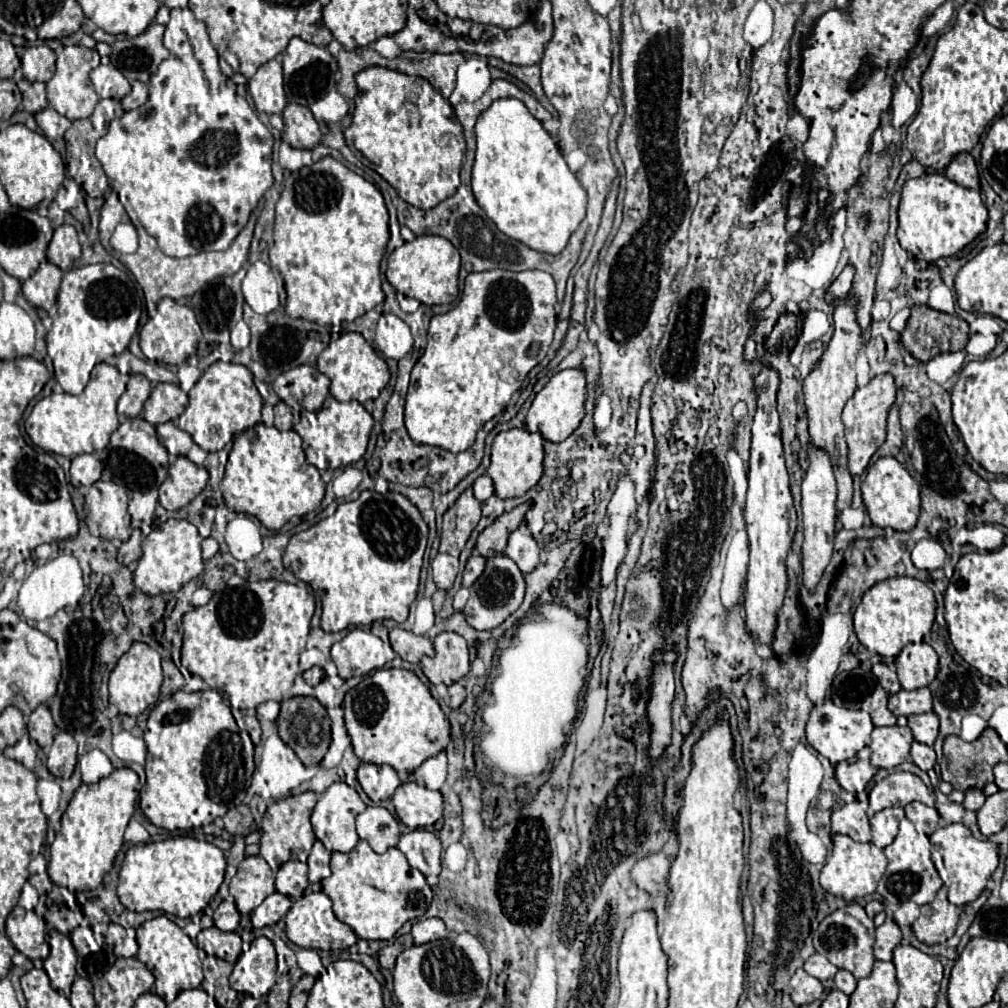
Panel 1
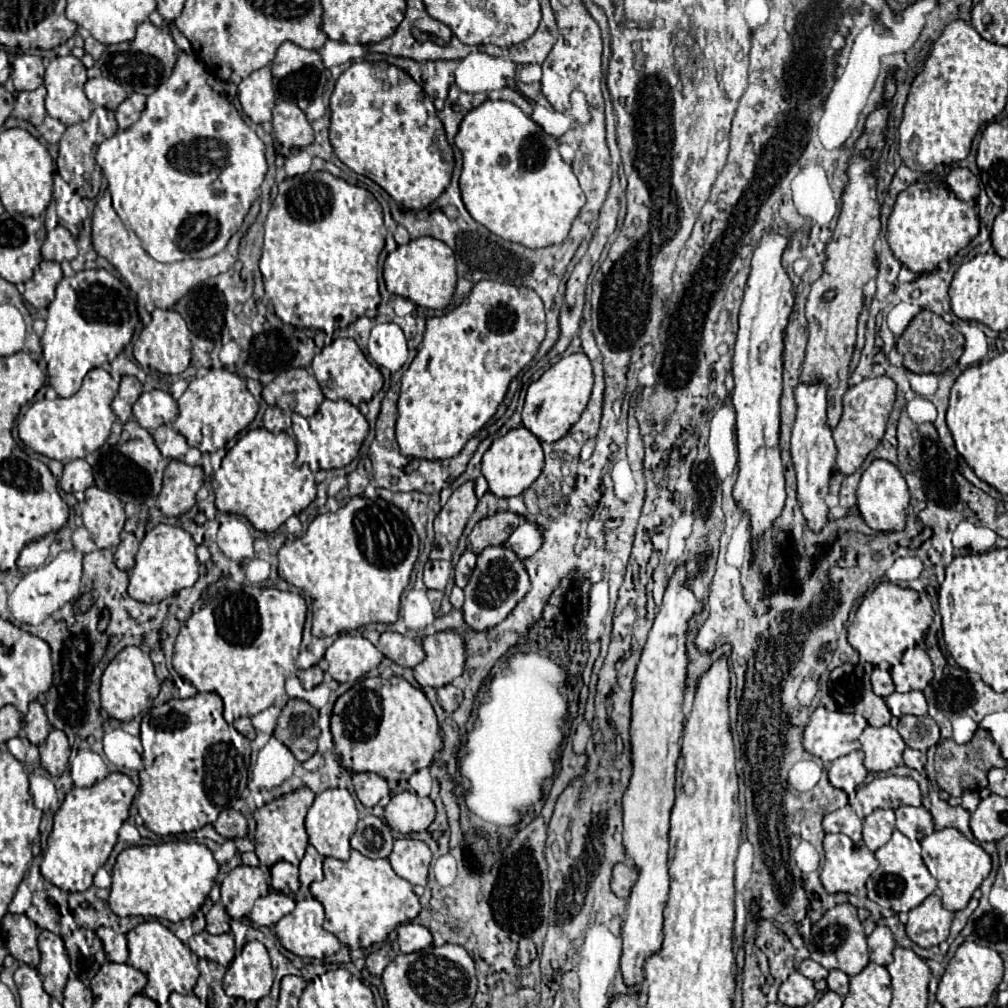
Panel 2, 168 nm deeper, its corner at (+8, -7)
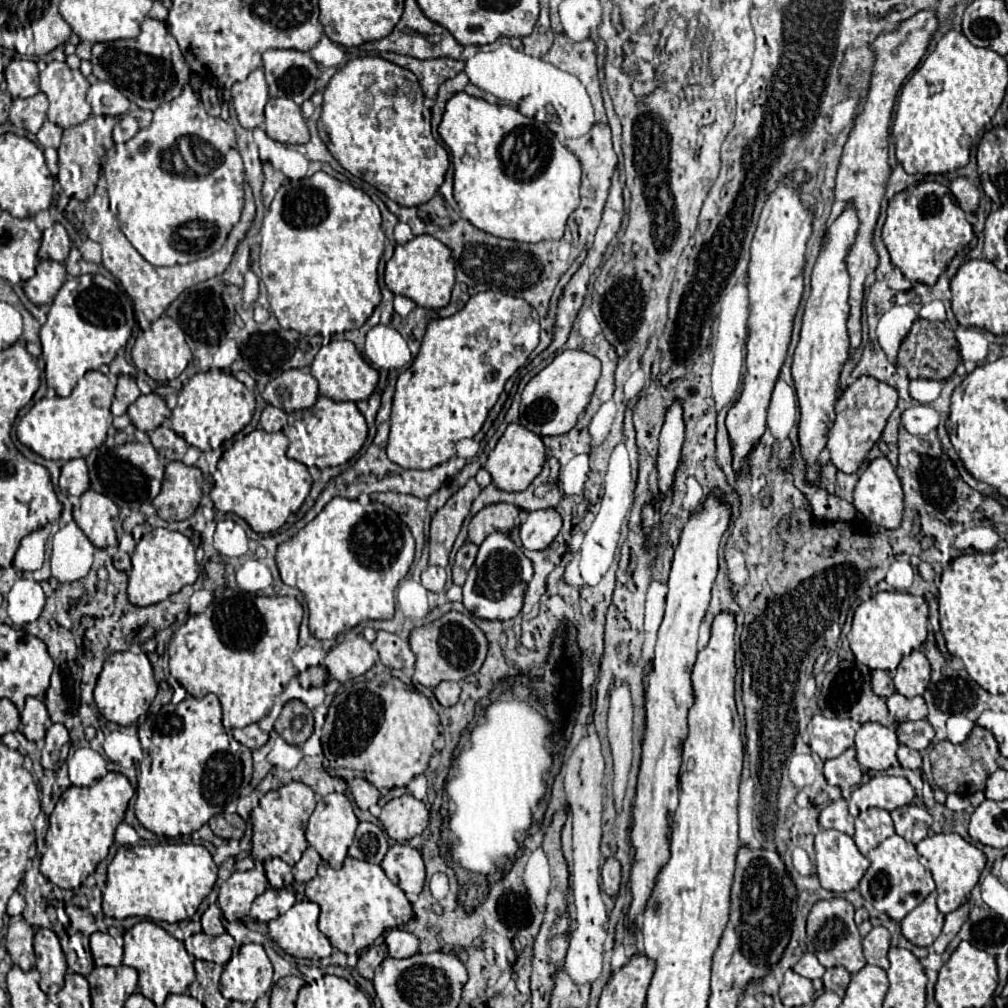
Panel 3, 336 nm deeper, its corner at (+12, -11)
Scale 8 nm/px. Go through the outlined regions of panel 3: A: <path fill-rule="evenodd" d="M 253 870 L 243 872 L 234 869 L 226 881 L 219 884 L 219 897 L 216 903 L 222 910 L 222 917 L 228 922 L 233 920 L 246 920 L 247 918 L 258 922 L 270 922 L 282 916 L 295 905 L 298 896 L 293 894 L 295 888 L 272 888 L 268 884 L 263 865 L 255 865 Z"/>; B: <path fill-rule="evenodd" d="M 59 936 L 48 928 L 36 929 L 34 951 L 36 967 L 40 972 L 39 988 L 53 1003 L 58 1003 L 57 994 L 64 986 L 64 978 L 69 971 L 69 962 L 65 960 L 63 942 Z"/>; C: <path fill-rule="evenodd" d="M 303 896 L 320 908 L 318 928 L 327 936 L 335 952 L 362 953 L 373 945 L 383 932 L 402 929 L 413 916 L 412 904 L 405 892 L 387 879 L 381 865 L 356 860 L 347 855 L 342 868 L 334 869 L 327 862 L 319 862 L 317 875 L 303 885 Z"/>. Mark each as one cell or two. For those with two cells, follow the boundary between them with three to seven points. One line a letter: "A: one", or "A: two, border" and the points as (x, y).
A: two, border (269, 887), (252, 902), (247, 914), (248, 917)
B: one
C: one

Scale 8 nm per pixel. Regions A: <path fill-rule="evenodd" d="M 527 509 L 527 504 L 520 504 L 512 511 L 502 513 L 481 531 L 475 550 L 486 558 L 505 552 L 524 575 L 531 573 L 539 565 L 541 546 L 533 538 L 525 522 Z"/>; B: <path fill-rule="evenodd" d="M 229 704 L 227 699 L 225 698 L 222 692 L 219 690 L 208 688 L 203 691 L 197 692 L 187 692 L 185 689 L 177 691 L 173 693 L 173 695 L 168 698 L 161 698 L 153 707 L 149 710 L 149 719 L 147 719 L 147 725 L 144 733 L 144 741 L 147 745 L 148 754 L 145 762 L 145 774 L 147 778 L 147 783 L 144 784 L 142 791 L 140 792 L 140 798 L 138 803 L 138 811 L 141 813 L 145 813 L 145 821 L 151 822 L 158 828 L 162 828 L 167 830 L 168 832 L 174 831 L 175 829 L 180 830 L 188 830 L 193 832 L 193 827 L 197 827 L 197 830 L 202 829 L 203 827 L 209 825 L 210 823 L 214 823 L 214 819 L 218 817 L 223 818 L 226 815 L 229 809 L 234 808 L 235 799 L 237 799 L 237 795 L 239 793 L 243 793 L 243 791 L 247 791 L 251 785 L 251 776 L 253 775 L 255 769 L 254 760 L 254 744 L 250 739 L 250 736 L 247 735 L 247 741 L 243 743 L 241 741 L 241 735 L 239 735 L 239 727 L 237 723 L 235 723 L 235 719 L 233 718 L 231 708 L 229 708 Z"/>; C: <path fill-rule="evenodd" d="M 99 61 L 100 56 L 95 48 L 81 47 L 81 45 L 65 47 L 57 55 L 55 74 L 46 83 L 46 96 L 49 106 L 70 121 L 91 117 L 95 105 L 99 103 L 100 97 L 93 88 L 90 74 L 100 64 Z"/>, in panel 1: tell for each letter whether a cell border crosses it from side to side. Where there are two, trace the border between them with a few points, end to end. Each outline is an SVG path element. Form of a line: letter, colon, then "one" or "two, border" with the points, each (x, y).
A: two, border (524, 520), (508, 536), (505, 551)
B: one
C: one

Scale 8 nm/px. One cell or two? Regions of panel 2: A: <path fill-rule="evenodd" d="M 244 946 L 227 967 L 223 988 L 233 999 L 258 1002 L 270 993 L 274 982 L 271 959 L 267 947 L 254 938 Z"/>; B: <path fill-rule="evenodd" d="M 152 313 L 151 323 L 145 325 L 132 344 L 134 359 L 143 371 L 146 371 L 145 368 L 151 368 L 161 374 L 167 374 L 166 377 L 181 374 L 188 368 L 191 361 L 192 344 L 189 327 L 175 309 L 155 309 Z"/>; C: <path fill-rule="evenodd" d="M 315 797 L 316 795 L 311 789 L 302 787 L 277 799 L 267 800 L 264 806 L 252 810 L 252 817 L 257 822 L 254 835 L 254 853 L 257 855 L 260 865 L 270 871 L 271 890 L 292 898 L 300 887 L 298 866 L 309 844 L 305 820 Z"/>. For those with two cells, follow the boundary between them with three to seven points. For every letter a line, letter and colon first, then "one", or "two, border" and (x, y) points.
A: one
B: one
C: two, border (297, 867), (288, 861), (281, 860), (277, 861), (269, 870)

